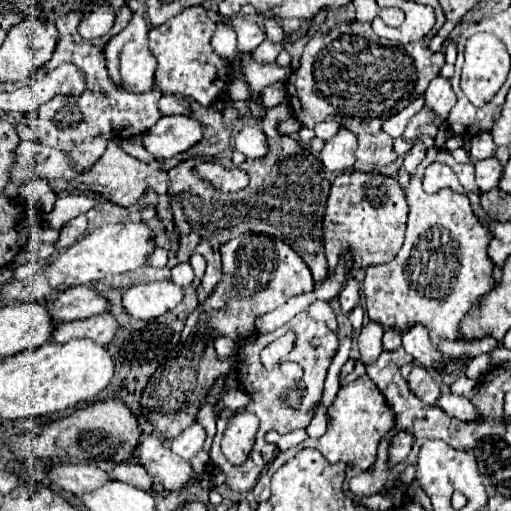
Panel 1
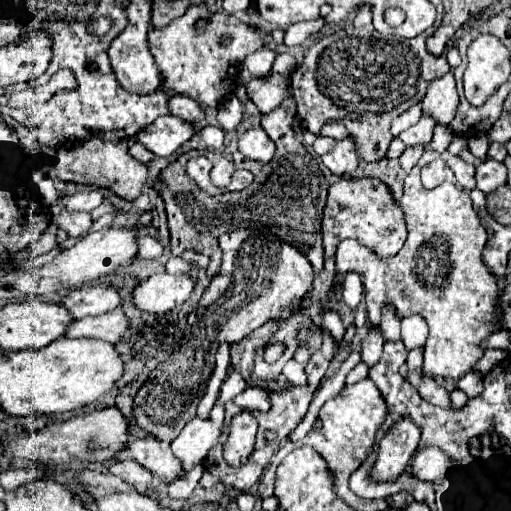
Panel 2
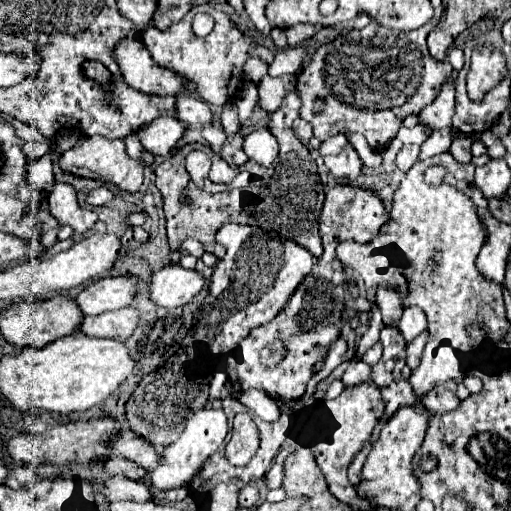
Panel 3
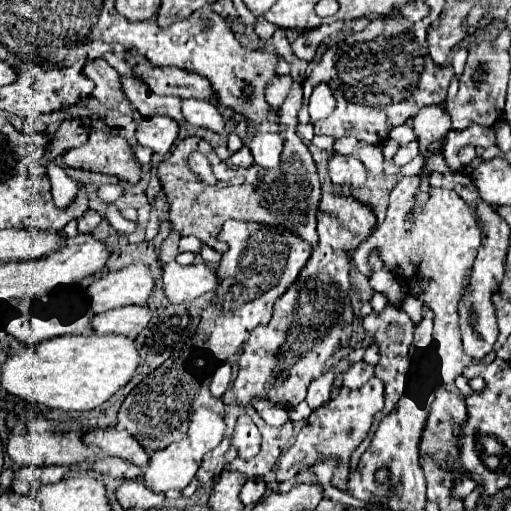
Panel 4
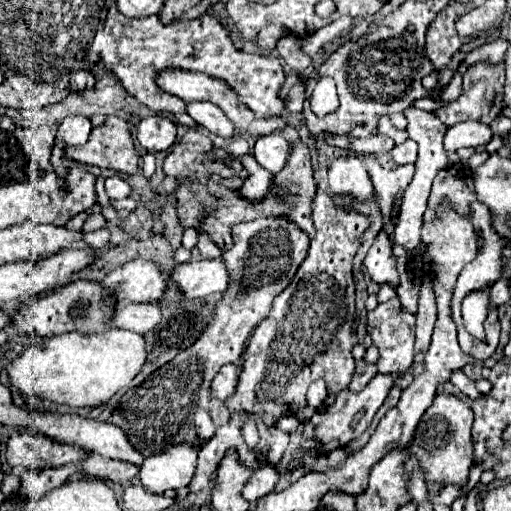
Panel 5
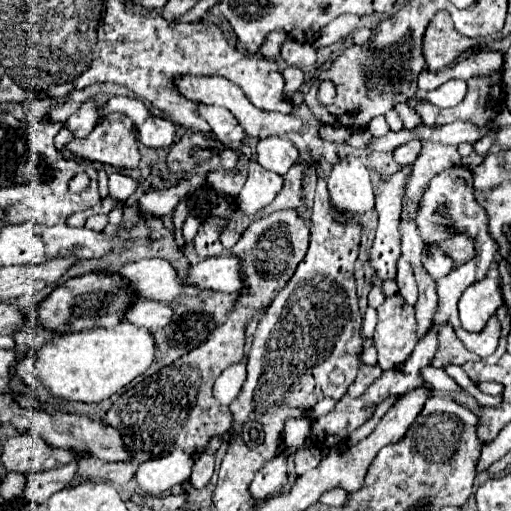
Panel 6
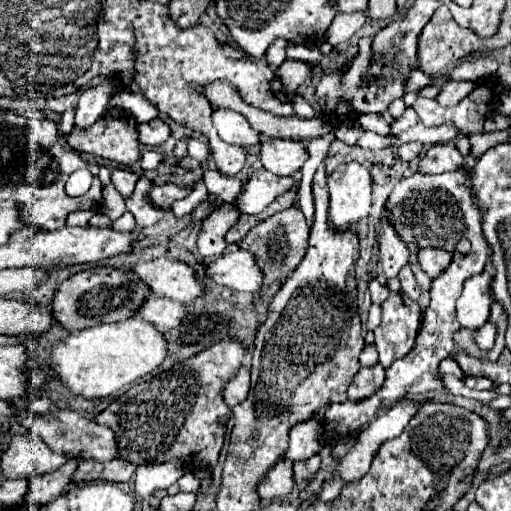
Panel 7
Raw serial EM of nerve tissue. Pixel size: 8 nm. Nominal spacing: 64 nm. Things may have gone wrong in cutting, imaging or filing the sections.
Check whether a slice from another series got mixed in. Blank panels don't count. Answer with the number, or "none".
none

